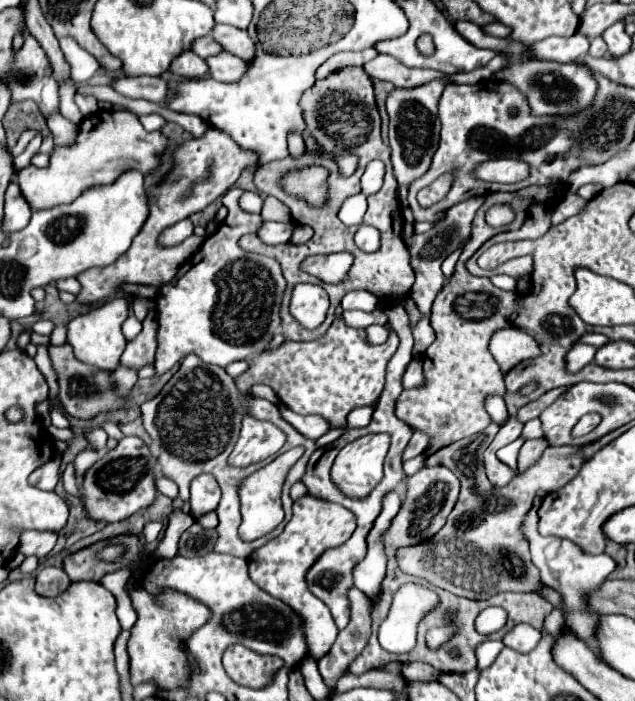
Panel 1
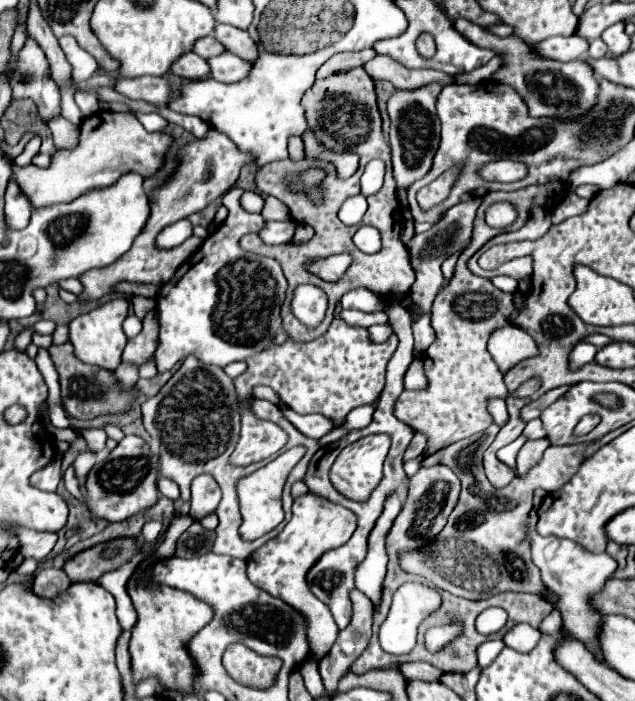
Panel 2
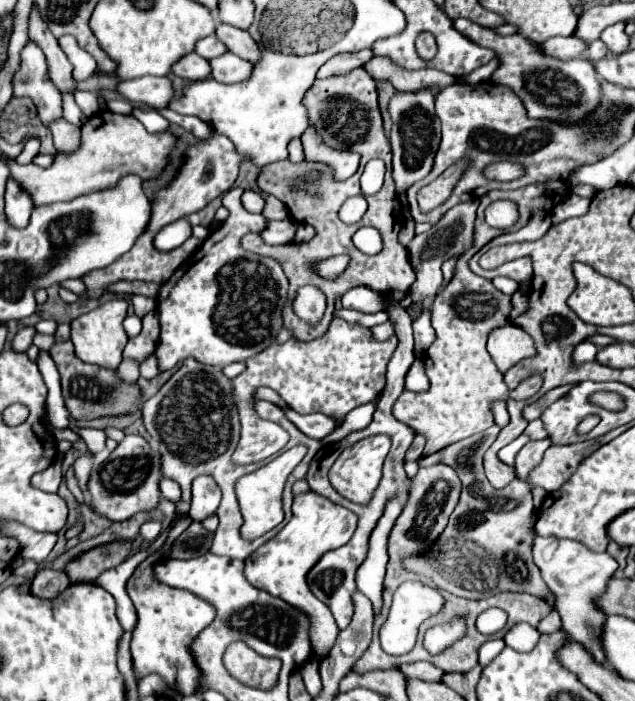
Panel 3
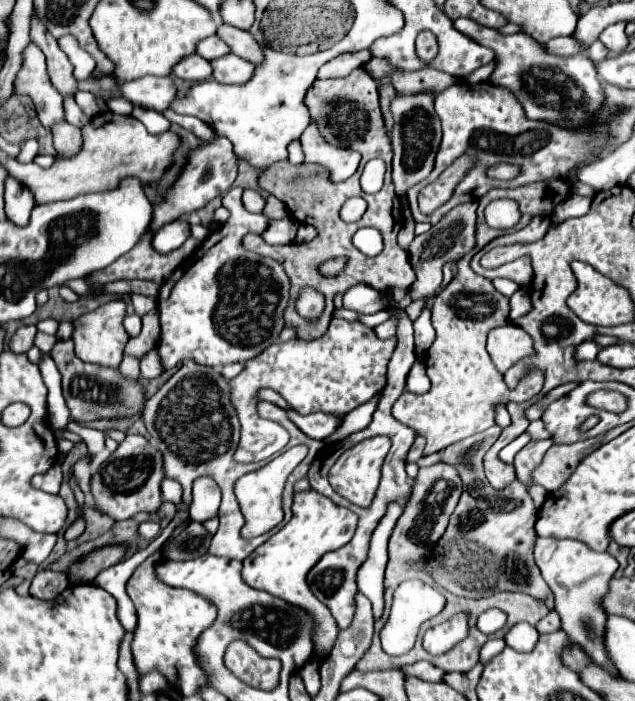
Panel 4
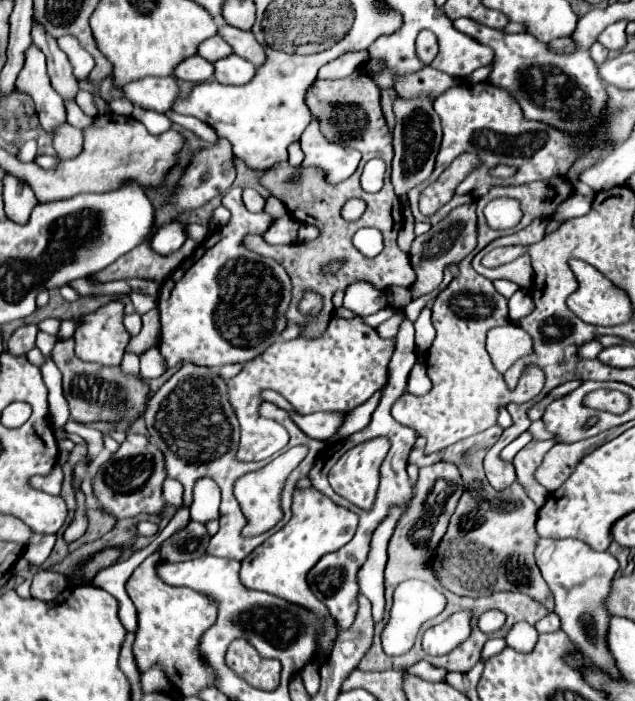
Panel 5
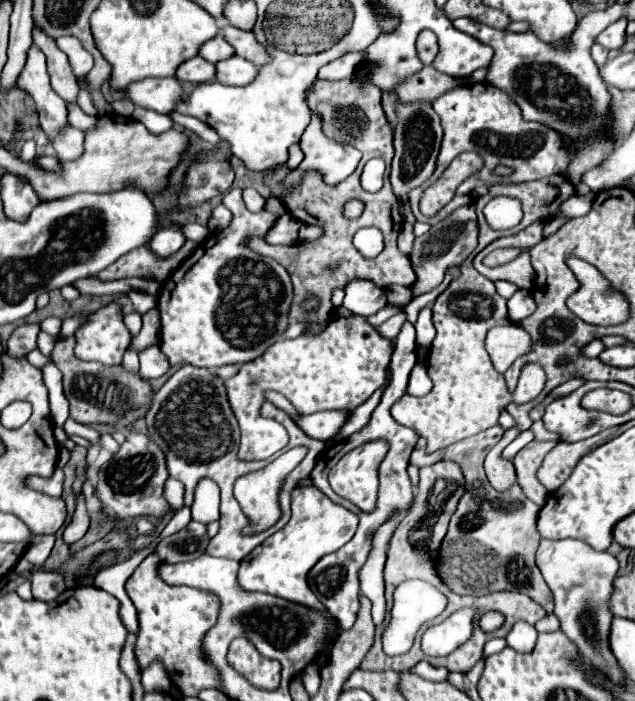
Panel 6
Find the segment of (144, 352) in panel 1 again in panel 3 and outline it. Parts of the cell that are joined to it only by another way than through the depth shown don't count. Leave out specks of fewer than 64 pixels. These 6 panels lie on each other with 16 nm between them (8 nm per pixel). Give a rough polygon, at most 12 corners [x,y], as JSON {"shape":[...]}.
{"shape":[[156,310],[142,318],[142,332],[130,338],[124,358],[142,364],[156,350]]}

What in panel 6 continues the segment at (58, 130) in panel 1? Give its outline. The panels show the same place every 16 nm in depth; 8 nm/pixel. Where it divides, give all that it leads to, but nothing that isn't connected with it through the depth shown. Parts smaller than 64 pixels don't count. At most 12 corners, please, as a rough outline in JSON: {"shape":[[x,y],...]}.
{"shape":[[66,124],[54,140],[60,160],[82,154],[82,130]]}

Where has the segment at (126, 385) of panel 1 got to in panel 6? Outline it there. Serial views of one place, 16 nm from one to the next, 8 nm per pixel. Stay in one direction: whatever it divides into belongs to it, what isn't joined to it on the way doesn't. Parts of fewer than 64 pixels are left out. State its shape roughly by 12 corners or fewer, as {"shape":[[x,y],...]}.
{"shape":[[126,350],[122,365],[127,371],[139,371],[138,353]]}

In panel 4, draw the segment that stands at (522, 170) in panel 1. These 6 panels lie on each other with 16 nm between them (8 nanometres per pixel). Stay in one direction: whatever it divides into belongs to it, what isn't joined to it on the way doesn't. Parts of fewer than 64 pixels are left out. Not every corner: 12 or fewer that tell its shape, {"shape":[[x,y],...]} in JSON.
{"shape":[[494,164],[488,178],[512,180],[520,174],[516,164]]}

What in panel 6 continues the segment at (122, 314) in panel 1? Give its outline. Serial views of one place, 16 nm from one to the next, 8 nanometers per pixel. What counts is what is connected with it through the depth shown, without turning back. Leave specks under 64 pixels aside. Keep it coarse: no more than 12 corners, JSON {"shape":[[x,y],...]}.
{"shape":[[110,302],[74,334],[76,358],[116,366],[130,344]]}

